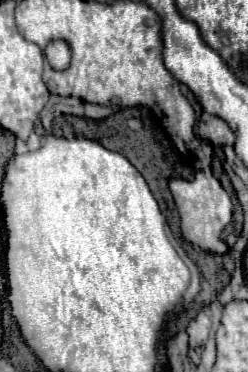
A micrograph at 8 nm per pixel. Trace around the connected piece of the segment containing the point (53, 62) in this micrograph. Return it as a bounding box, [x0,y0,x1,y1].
[44,39,72,71]

